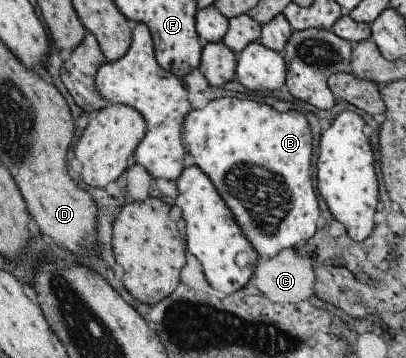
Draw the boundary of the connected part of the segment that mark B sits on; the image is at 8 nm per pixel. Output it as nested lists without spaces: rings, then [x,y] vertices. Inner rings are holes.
[[[224,96],[211,100],[205,108],[192,108],[185,116],[183,126],[185,148],[232,209],[232,214],[259,258],[274,257],[282,249],[298,248],[316,234],[320,208],[310,174],[313,137],[310,124],[302,112],[294,109],[279,112],[270,104]]]

